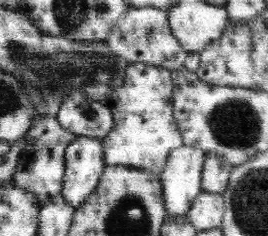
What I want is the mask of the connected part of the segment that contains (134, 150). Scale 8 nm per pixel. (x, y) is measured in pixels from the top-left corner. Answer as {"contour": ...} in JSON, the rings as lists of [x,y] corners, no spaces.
{"contour":[[[129,64],[126,67],[124,86],[112,91],[105,100],[114,116],[112,131],[100,138],[106,165],[122,165],[160,175],[170,152],[185,144],[173,118],[171,72],[155,65]]]}

